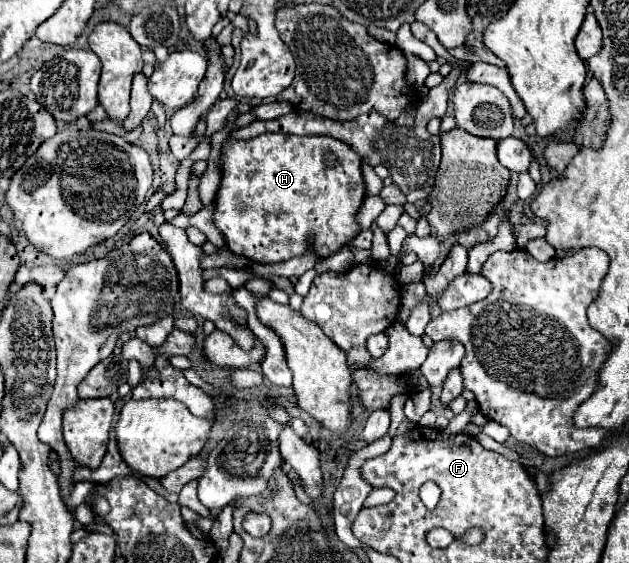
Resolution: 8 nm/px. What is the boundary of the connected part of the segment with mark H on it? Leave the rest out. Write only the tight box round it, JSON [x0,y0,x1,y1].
[214,134,366,264]

